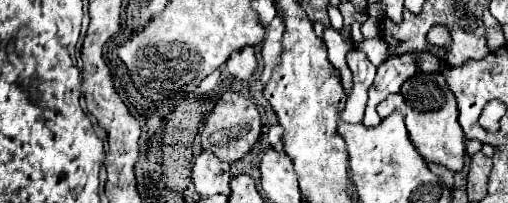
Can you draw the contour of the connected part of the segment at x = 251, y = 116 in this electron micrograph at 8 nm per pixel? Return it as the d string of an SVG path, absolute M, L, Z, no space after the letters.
M226 91L204 121L200 145L202 145L202 149L210 149L222 161L234 163L234 161L242 159L258 143L260 135L262 135L262 121L260 121L260 113L258 113L256 105L250 99L246 99L244 95Z

